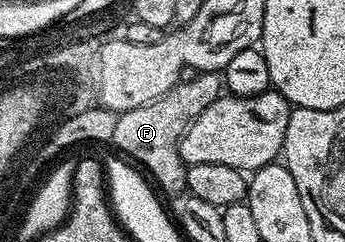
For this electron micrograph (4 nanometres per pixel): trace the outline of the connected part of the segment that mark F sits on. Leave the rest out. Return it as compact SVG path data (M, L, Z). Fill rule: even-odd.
M204 71L191 74L189 77L183 78L172 90L164 93L156 101L121 112L114 123L114 143L123 151L119 152L144 169L145 174L159 188L162 186L166 191L180 193L186 191L188 166L182 159L180 146L182 135L192 125L192 121L196 121L196 117L200 117L200 113L204 113L204 109L212 105L212 101L216 101L224 94L224 79L221 74Z

